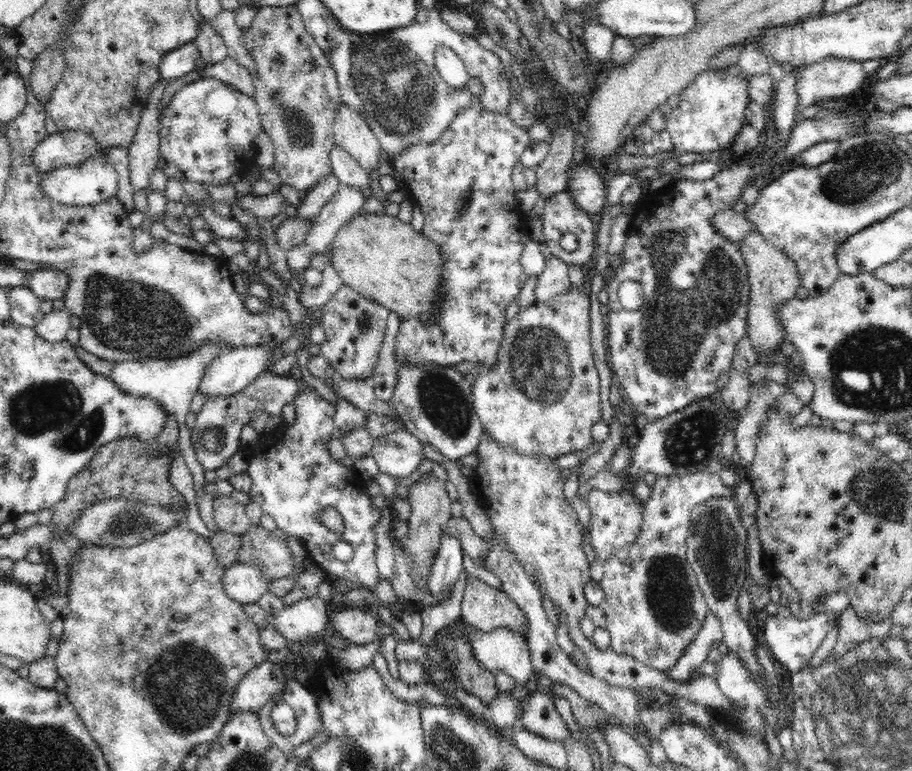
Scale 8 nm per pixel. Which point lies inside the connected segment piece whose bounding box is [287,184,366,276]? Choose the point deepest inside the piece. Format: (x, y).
(346, 203)

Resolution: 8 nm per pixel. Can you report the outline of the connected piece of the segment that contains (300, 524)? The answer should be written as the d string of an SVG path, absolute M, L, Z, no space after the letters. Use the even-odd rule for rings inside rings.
M310 387L292 402L296 409L294 423L280 423L278 437L274 438L274 434L272 438L258 437L254 444L249 445L247 472L251 478L251 500L274 519L279 533L300 537L308 557L328 575L350 581L354 586L360 585L366 591L374 591L380 579L376 567L374 526L382 520L381 508L375 507L373 497L366 493L365 479L353 468L334 459L328 451L328 442L337 435L334 428L336 405ZM256 452L260 452L260 460ZM324 508L339 510L344 520L344 533L334 533L318 521L318 514L324 512ZM340 541L354 549L349 562L342 563L333 556L333 546Z

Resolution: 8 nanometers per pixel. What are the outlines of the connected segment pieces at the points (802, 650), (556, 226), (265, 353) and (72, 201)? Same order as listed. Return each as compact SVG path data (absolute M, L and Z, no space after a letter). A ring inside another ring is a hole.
M779 605L776 615L769 615L765 621L765 645L775 662L786 668L787 672L798 672L808 666L816 650L821 646L827 632L830 630L827 617L823 613L814 612L805 619L797 619L790 613L788 606Z
M568 191L554 193L545 200L543 207L542 223L543 236L546 246L552 251L552 256L563 260L567 265L576 264L583 270L588 270L595 255L595 235L596 227L588 218L589 214L580 210L573 202ZM565 232L572 232L578 238L578 248L570 252L560 245L560 238Z
M284 343L222 350L206 368L198 392L207 394L208 398L240 392L266 371L266 362L272 361L282 346Z
M98 151L92 158L84 160L77 166L64 166L42 174L40 191L58 203L68 206L86 206L98 204L116 196L119 177L112 164L102 151Z

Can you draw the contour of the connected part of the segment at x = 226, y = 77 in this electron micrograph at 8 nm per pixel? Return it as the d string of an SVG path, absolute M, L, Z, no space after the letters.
M229 57L214 66L206 66L199 70L202 78L214 78L229 84L232 89L246 96L255 97L253 77L248 70Z

